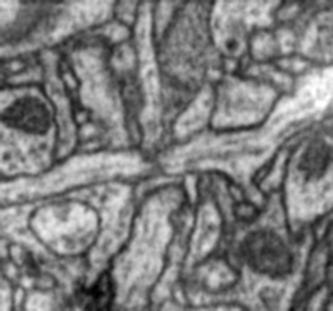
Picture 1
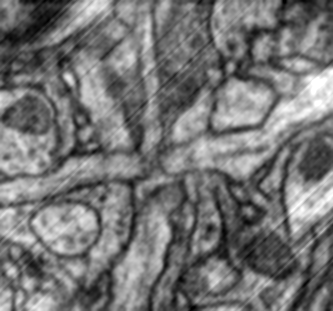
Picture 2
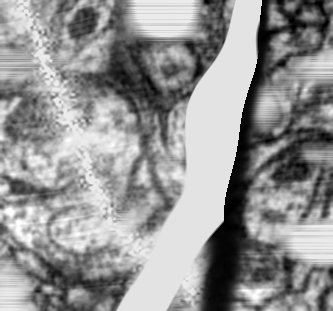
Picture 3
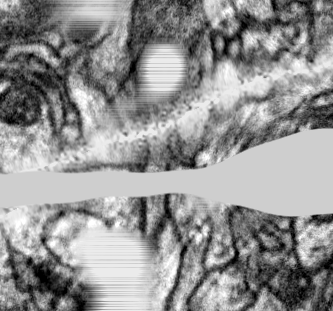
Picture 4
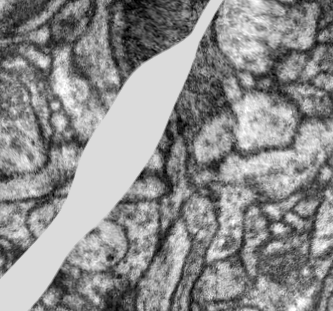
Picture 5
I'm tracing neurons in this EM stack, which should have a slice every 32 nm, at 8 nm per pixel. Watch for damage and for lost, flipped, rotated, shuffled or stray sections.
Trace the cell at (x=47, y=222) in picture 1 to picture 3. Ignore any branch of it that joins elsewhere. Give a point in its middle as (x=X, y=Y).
(x=76, y=230)

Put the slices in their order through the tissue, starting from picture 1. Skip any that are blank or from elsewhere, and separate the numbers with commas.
1, 2, 5, 4, 3

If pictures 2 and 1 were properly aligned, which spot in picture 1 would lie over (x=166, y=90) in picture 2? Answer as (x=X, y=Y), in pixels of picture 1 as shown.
(x=166, y=90)

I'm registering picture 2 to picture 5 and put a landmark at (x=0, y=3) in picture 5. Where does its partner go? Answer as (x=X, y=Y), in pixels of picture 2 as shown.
(x=23, y=17)

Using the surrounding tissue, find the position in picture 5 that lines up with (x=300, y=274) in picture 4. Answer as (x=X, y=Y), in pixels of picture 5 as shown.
(x=307, y=264)

